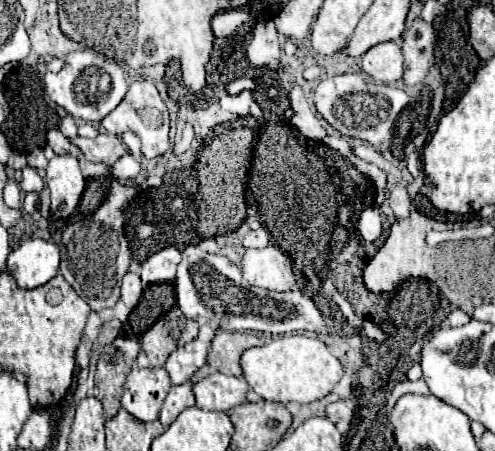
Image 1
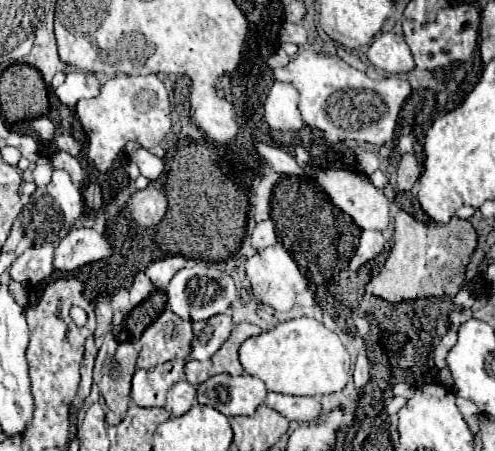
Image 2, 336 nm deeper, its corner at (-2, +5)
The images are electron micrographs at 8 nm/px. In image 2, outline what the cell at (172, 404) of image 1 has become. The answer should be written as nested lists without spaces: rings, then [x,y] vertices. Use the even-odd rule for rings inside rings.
[[[177,381],[177,385],[173,385],[173,389],[169,389],[167,393],[165,409],[173,417],[181,417],[193,407],[193,403],[195,403],[195,387],[187,381]]]

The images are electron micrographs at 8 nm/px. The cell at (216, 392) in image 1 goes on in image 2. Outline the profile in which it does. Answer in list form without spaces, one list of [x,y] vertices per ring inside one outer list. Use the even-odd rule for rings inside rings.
[[[227,373],[213,375],[197,389],[197,401],[221,411],[227,417],[253,415],[255,409],[265,401],[267,389],[261,379],[253,375],[231,377]]]

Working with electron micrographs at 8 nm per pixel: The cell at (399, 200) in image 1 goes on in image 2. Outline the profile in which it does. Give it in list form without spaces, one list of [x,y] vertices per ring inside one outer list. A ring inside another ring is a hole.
[[[323,169],[315,175],[315,181],[339,209],[343,209],[347,215],[353,217],[353,221],[361,229],[377,229],[377,231],[387,229],[391,201],[387,199],[385,191],[377,189],[363,173],[345,171],[345,169]]]

